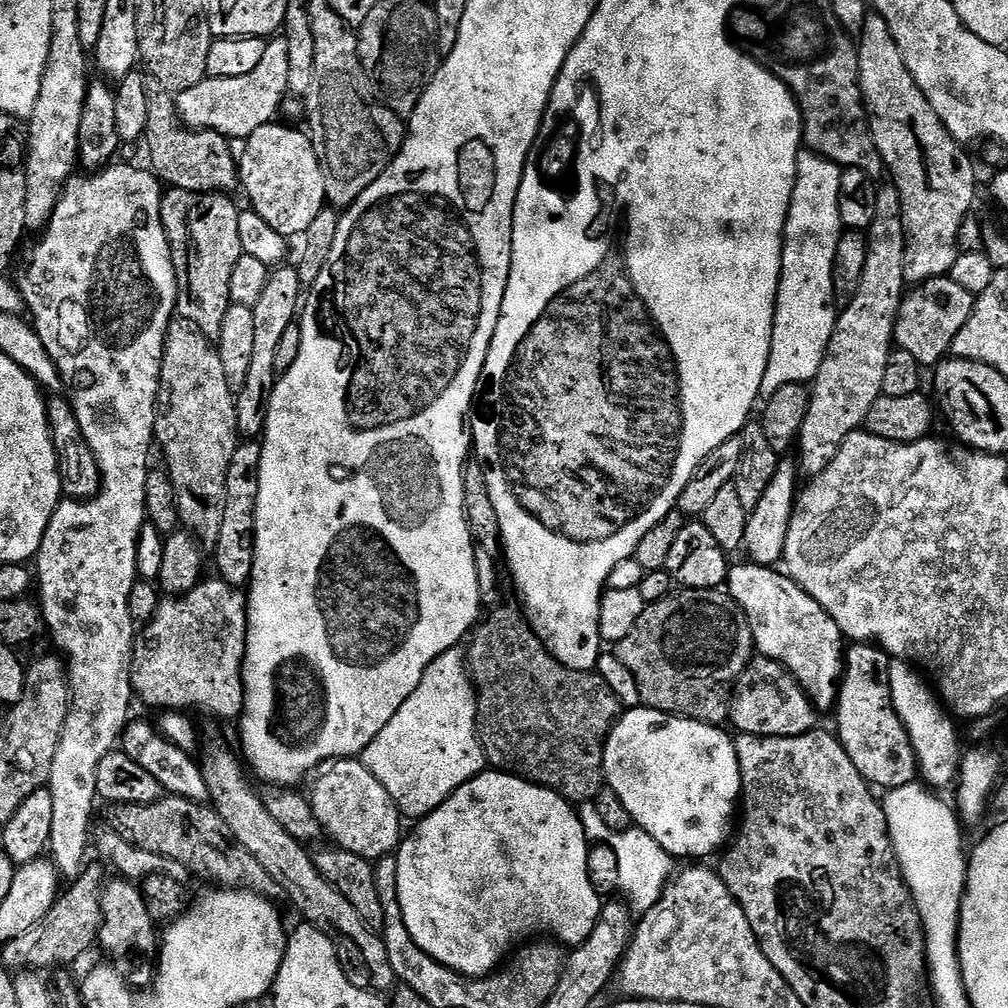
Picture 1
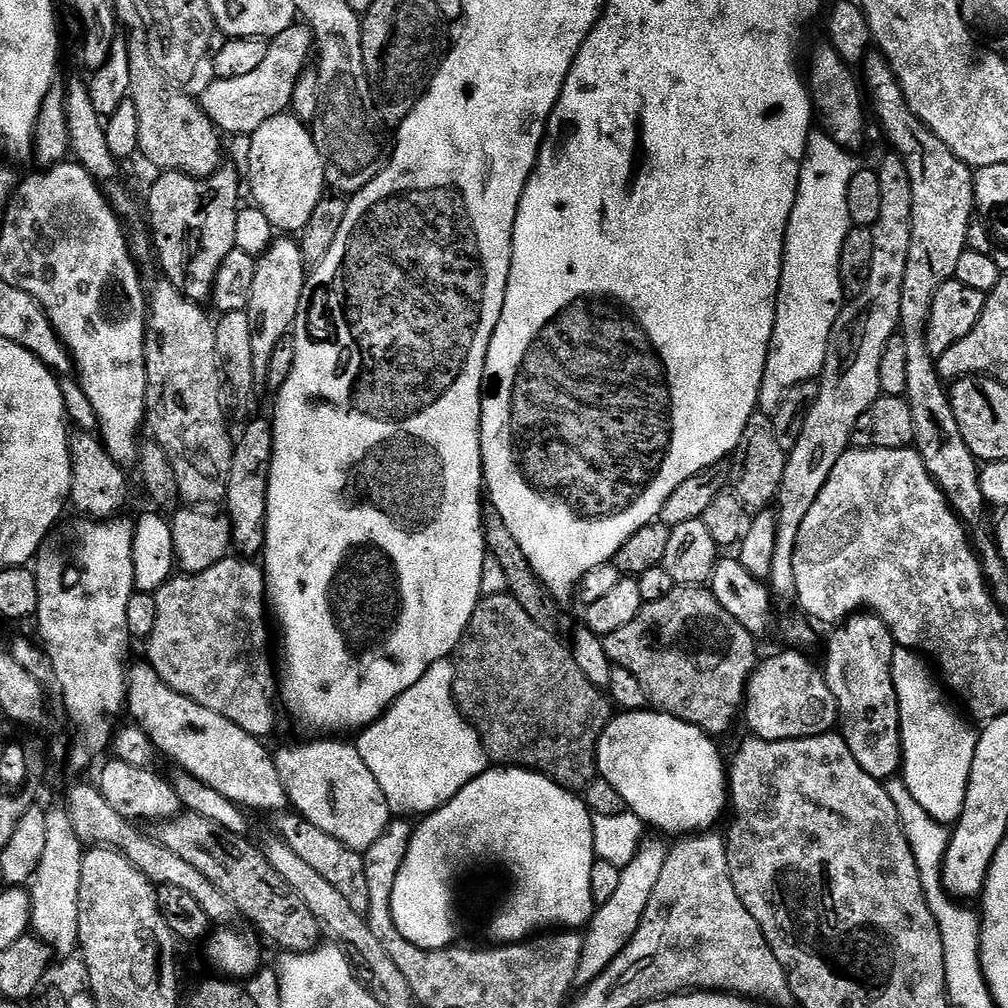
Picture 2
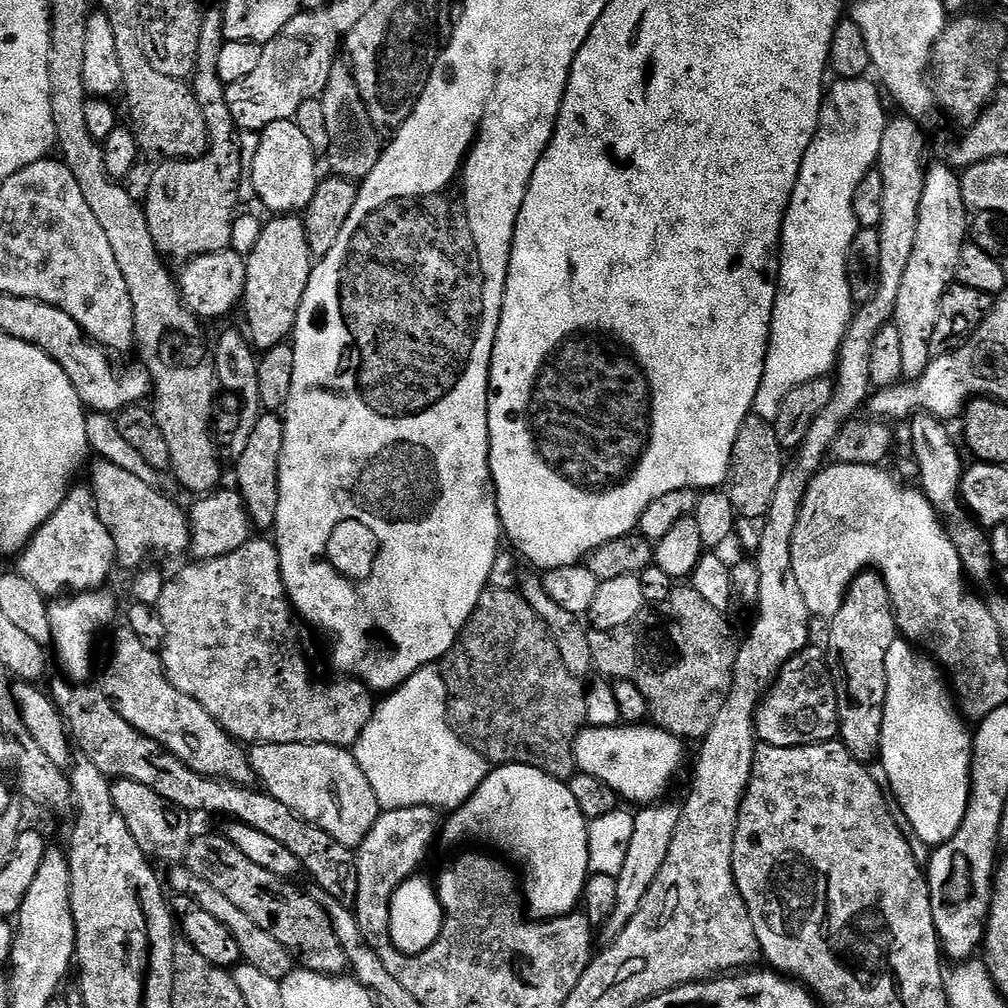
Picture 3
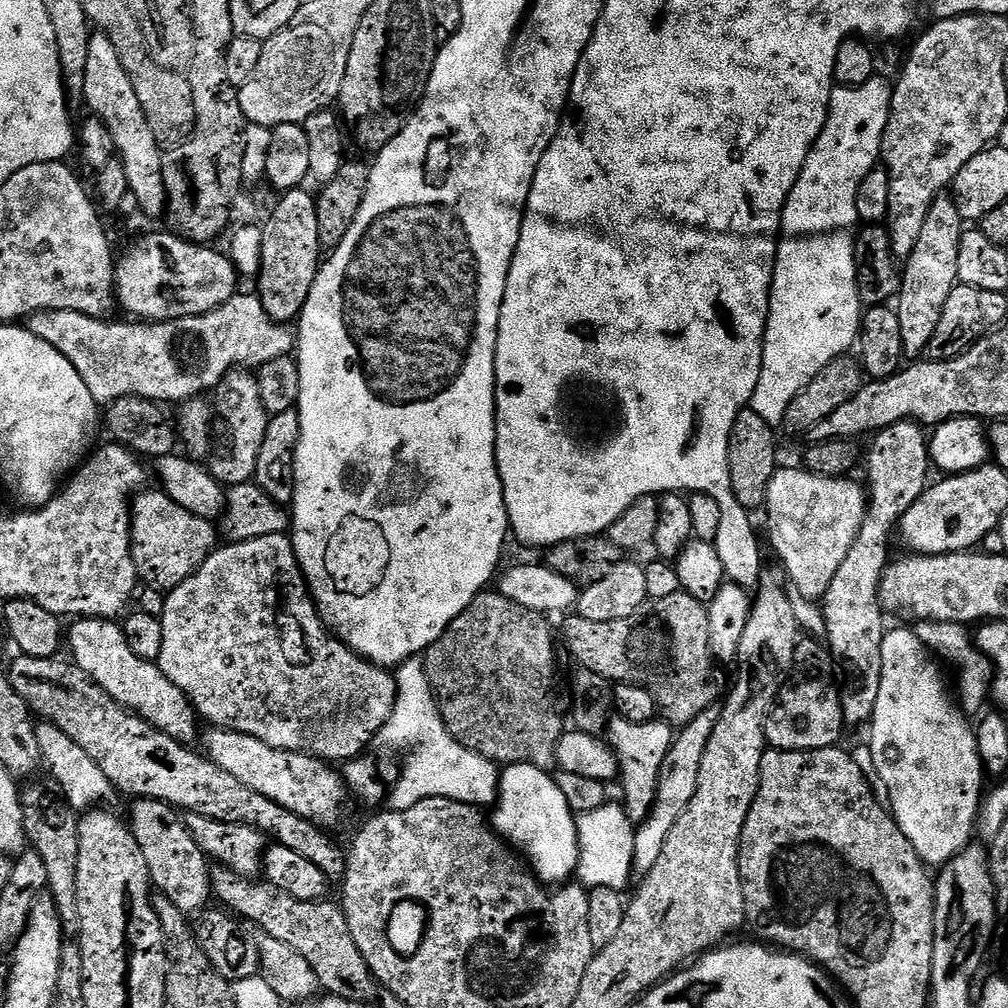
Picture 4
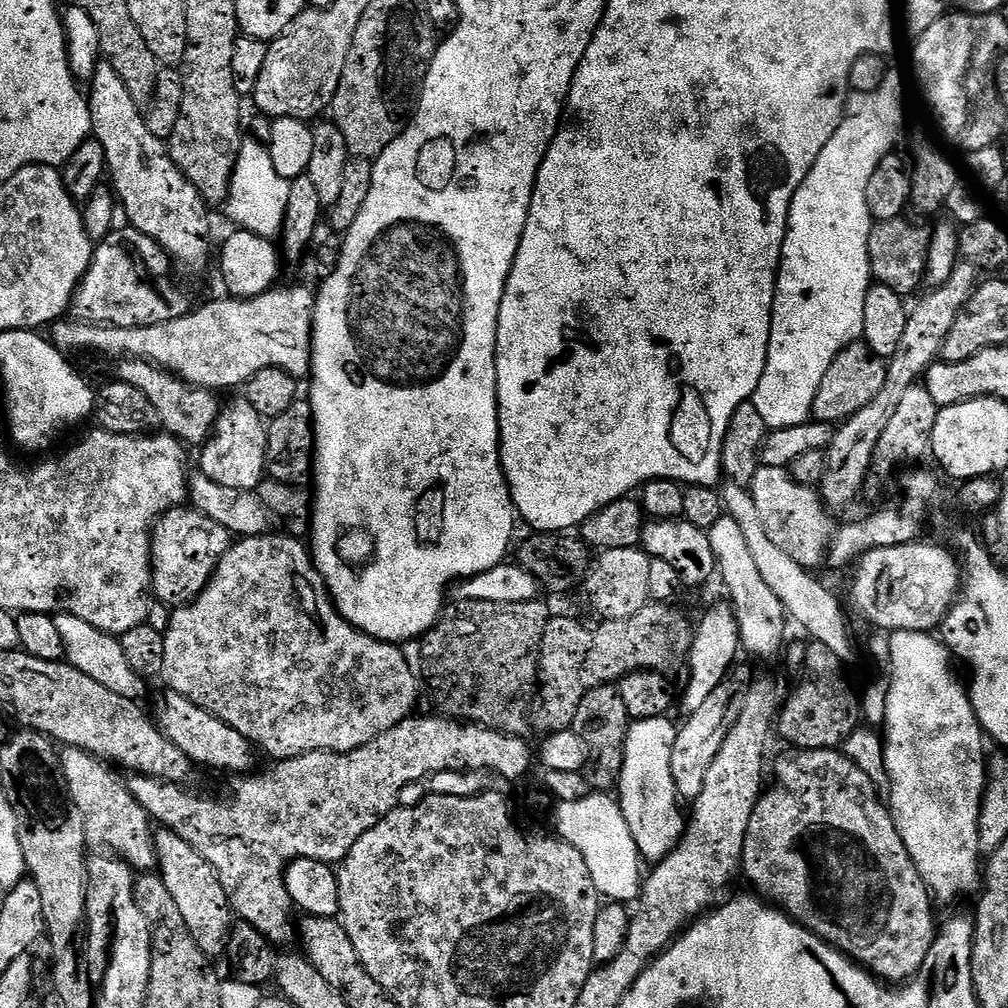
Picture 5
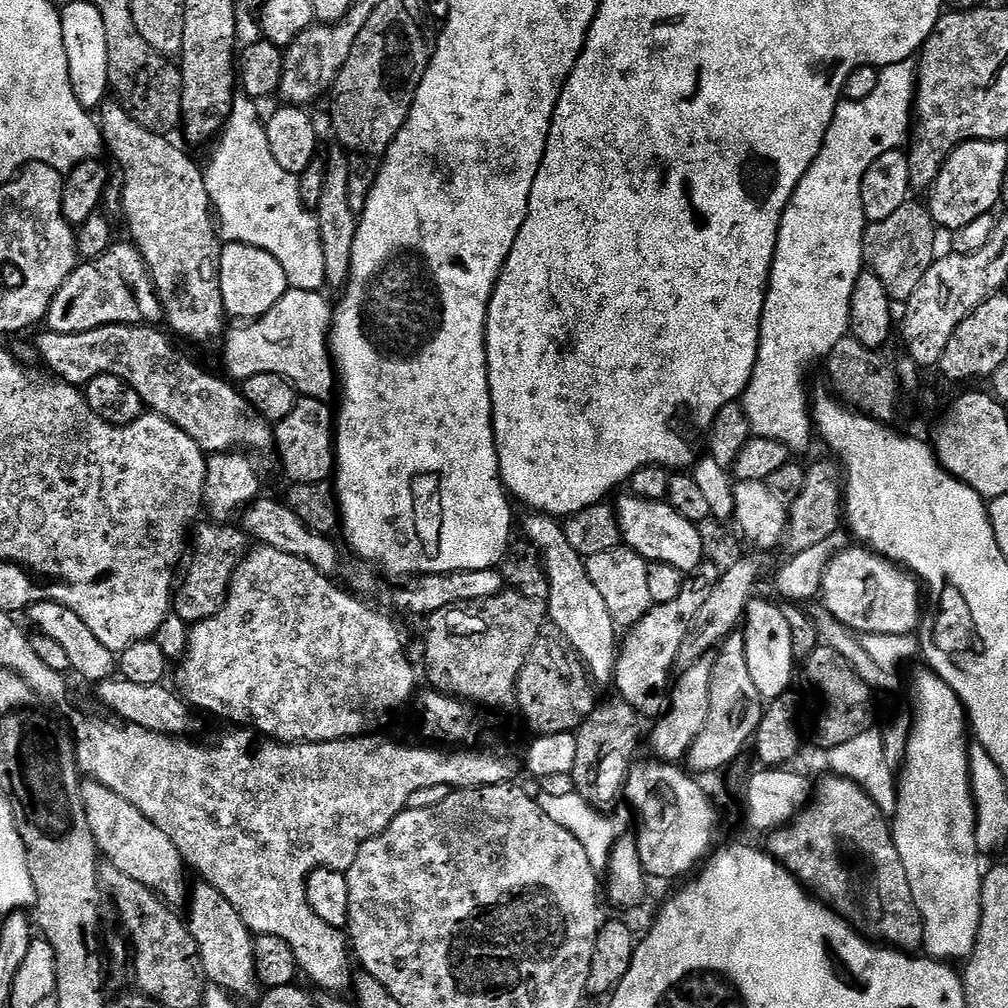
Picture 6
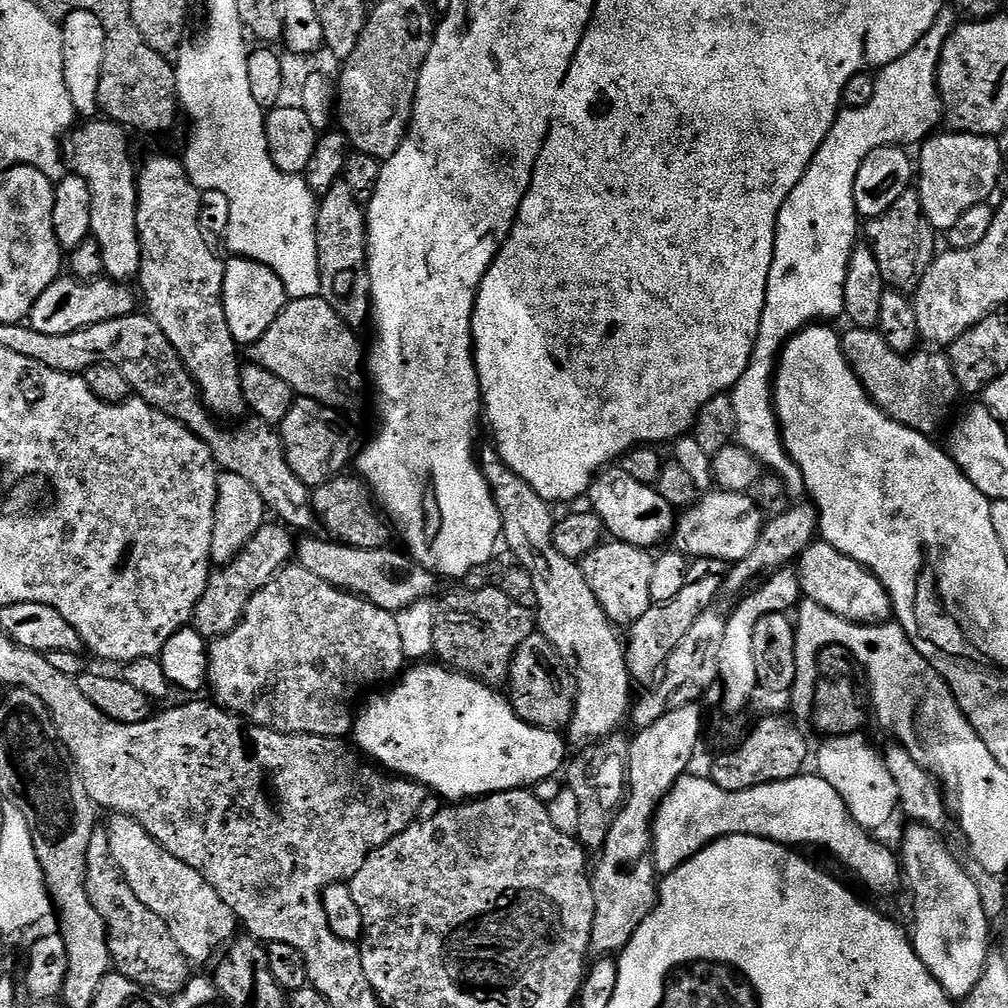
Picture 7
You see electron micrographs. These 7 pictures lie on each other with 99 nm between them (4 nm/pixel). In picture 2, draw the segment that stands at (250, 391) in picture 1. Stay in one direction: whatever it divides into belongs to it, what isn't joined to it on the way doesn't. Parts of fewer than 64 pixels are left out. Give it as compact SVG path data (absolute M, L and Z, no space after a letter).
M273 239L271 246L257 259L254 286L250 286L250 302L246 309L250 318L253 378L256 382L263 382L266 378L274 346L278 346L278 342L282 342L282 338L286 338L293 331L298 302L302 302L305 279L306 265L302 258L302 250L295 239Z

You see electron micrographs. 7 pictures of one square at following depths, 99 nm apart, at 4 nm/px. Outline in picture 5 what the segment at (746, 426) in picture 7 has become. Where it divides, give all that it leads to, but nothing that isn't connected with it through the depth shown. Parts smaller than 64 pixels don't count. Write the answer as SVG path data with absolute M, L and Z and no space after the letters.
M888 74L872 93L852 99L848 108L846 104L843 109L830 142L822 146L822 154L818 154L788 207L788 227L784 229L780 263L776 269L776 295L772 297L768 357L756 393L750 401L768 430L809 423L814 394L818 392L818 385L830 368L830 362L834 362L842 349L857 343L860 336L864 294L870 287L870 217L865 198L866 182L870 182L870 174L878 170L878 162L895 149L892 147L896 144L896 134L899 130L901 133L900 84L892 74Z

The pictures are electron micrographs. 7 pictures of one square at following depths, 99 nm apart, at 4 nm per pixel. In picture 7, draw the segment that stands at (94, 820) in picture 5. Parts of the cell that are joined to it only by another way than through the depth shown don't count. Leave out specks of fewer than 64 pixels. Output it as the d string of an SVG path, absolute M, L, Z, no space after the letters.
M119 814L109 817L106 831L110 854L114 862L118 862L126 882L130 882L130 890L138 894L138 902L154 910L154 914L166 922L170 934L174 934L174 942L178 942L178 950L186 954L189 962L196 965L215 961L221 949L237 935L234 910L222 902L218 890L206 882L202 873L186 866L182 858L174 858L174 854L162 847L134 818Z

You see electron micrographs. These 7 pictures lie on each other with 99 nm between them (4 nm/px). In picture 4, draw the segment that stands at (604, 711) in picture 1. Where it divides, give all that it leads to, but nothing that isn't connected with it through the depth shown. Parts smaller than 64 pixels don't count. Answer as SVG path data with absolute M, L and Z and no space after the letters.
M485 590L474 598L474 602L470 602L470 606L466 606L466 610L462 610L462 614L458 614L458 618L454 618L454 622L448 624L447 630L423 653L424 669L432 687L432 695L436 697L436 702L440 706L440 716L444 720L446 730L462 746L466 746L479 756L487 757L497 765L522 764L527 760L540 766L548 766L548 763L551 765L556 759L556 747L560 737L566 731L566 725L556 709L555 702L548 697L556 684L556 648L552 645L552 628L548 625L548 620L549 617L545 613L526 610L526 606L510 602L510 598L506 598L498 590Z

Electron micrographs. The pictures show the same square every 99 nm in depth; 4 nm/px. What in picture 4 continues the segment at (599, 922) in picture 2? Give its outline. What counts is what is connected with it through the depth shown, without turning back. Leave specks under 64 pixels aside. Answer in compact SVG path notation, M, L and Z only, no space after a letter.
M719 707L707 708L702 714L698 714L698 718L694 718L694 722L690 722L685 728L675 733L670 750L662 762L656 800L648 811L647 818L639 821L636 828L633 869L647 870L654 866L654 862L658 862L658 857L662 854L662 846L670 830L674 830L674 822L682 818L690 798L694 798L698 790L698 770L702 770L702 754L706 754L706 742L710 742L710 734L714 734L719 718Z

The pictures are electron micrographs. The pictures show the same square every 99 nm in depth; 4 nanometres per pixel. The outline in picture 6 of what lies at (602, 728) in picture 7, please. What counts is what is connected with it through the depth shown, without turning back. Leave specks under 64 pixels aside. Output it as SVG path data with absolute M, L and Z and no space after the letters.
M528 514L524 520L524 536L525 541L531 542L538 549L544 572L548 575L546 616L551 627L553 624L557 628L555 631L579 656L580 663L587 668L589 677L597 685L611 685L616 674L618 629L610 618L610 610L606 610L606 602L602 602L594 582L590 582L585 557L578 555L566 542L559 519L543 514Z

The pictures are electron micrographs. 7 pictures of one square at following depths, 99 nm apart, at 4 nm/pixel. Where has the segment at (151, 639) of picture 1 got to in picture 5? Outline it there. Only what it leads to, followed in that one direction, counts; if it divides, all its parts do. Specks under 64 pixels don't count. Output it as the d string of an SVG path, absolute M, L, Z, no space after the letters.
M265 534L262 536L246 536L237 539L228 553L218 562L206 590L197 600L183 604L175 609L169 618L169 628L164 633L166 642L166 655L162 658L162 680L168 684L171 691L182 694L182 698L190 698L202 710L210 710L222 722L234 726L242 738L246 738L257 749L260 748L266 755L272 756L273 761L293 760L302 754L315 752L349 752L358 750L374 738L378 738L386 730L398 726L403 720L413 715L416 704L416 684L418 688L417 673L409 667L404 657L403 647L388 644L385 640L375 640L364 632L359 632L346 618L342 618L328 595L328 588L320 577L316 563L312 561L311 551L306 547L303 539L291 534L276 536Z

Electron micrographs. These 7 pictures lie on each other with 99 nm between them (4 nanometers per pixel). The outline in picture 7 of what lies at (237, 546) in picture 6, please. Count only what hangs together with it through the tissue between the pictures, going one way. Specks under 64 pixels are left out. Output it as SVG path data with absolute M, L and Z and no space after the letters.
M265 522L233 560L213 571L190 625L202 639L207 642L217 640L230 634L230 630L240 624L242 614L254 593L293 559L294 539L291 535L293 533L283 523Z

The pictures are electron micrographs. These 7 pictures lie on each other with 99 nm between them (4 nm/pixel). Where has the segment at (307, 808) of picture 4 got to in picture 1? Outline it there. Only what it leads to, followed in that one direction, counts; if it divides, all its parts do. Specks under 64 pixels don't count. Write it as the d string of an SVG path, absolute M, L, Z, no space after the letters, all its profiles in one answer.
M345 758L331 761L316 778L316 785L313 786L312 792L310 791L310 803L321 829L327 835L328 832L332 835L331 843L335 847L345 848L350 850L350 854L358 854L363 860L373 862L381 860L384 856L393 855L399 849L402 843L400 807L390 798L390 794L386 794L386 786L382 786L382 782L378 782L378 778L374 778L374 774L370 774L363 759Z

